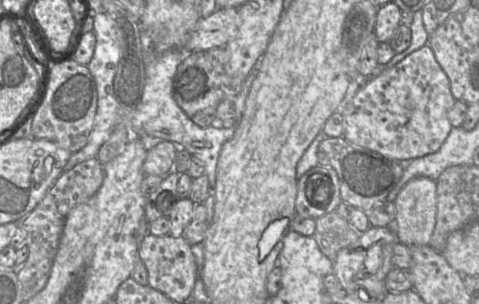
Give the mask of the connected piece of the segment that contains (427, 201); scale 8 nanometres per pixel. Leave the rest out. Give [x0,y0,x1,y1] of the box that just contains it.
[390,177,437,245]

